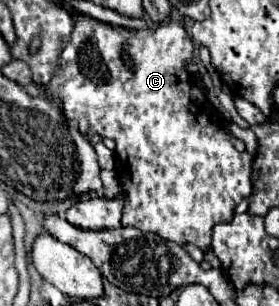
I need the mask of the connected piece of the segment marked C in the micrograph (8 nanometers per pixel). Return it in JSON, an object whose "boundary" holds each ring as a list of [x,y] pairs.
{"boundary":[[[79,16],[73,26],[69,44],[59,56],[59,66],[51,82],[45,86],[69,120],[77,120],[83,136],[99,134],[117,142],[119,178],[123,180],[125,210],[123,226],[153,232],[163,240],[177,244],[191,242],[201,250],[211,246],[211,228],[217,222],[229,222],[235,206],[251,194],[251,162],[253,156],[237,152],[227,132],[213,124],[191,98],[191,84],[179,76],[189,76],[183,68],[193,58],[193,42],[183,26],[175,22],[159,24],[147,30],[127,30],[103,24],[91,16]]]}

